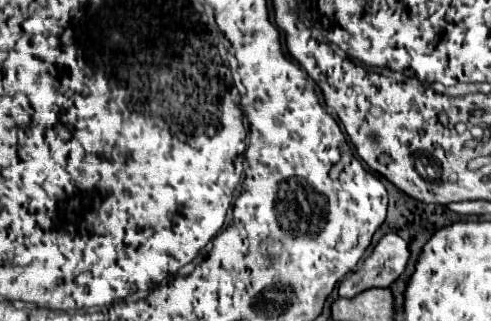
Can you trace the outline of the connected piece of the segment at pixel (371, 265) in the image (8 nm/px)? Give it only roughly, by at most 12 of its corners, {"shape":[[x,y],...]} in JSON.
{"shape":[[386,234],[340,282],[340,296],[392,286],[408,266],[408,244]]}

